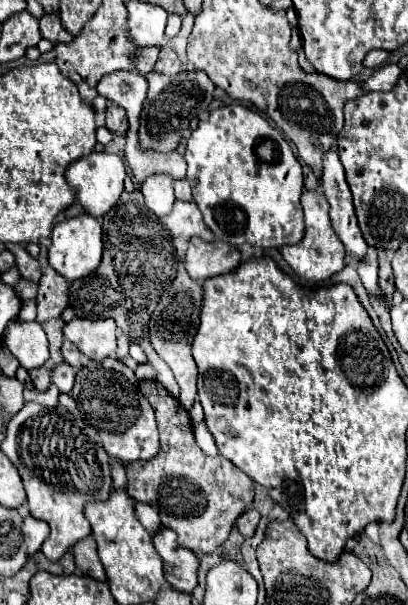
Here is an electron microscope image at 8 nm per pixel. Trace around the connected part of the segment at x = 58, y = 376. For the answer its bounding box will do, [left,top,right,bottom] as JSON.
[52,363,76,393]

